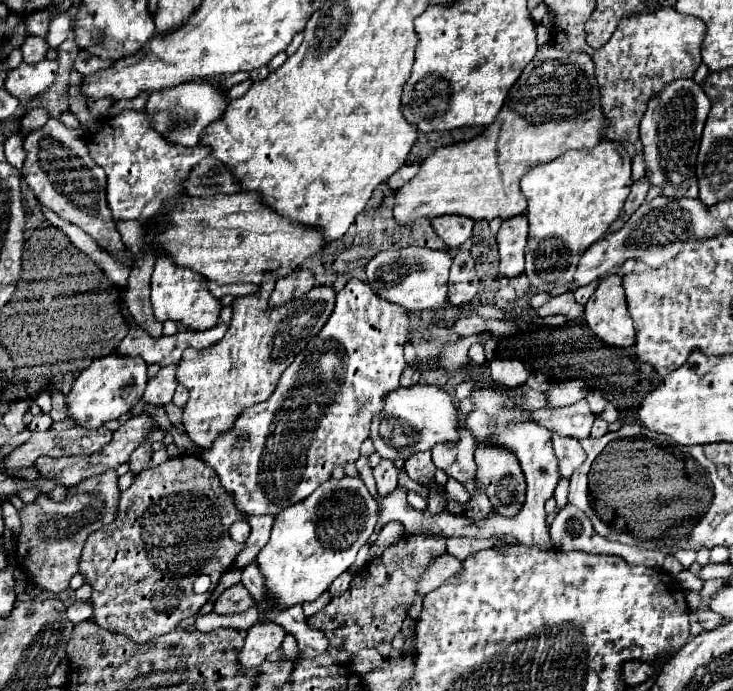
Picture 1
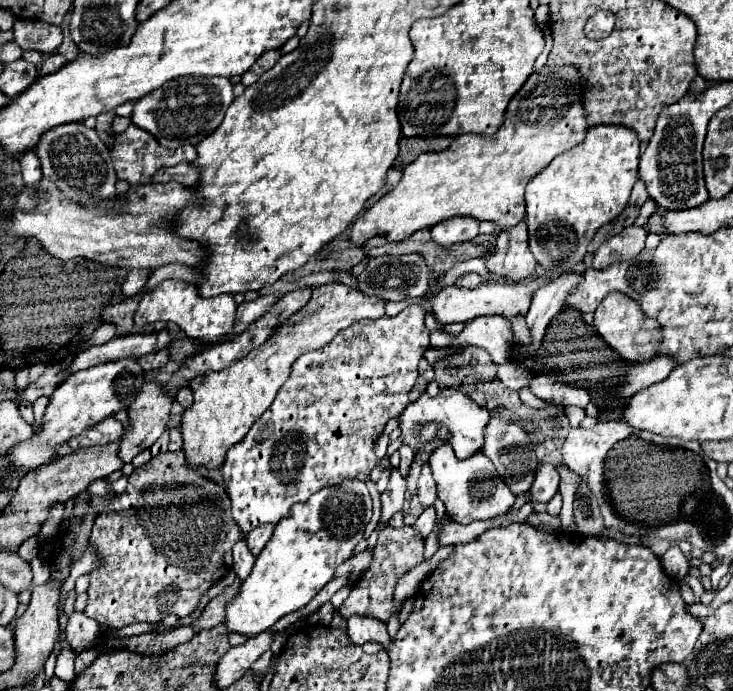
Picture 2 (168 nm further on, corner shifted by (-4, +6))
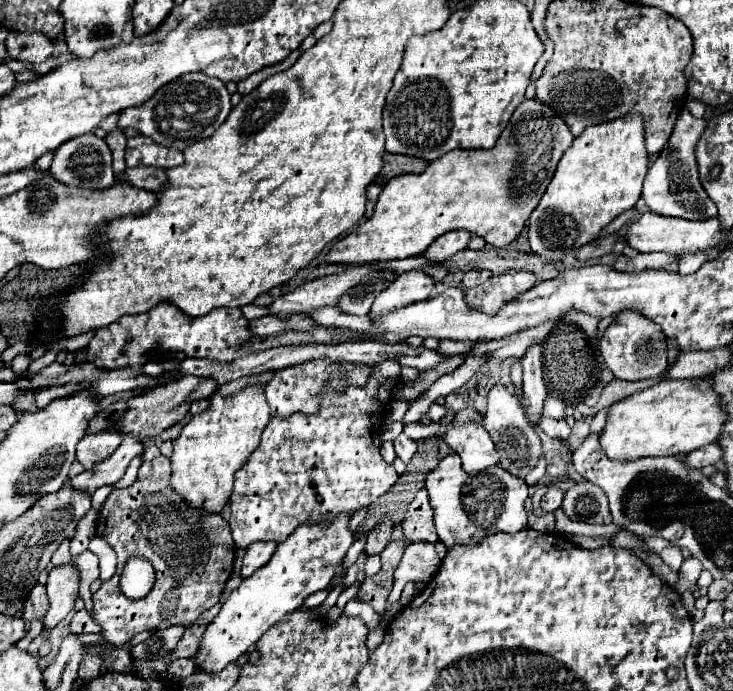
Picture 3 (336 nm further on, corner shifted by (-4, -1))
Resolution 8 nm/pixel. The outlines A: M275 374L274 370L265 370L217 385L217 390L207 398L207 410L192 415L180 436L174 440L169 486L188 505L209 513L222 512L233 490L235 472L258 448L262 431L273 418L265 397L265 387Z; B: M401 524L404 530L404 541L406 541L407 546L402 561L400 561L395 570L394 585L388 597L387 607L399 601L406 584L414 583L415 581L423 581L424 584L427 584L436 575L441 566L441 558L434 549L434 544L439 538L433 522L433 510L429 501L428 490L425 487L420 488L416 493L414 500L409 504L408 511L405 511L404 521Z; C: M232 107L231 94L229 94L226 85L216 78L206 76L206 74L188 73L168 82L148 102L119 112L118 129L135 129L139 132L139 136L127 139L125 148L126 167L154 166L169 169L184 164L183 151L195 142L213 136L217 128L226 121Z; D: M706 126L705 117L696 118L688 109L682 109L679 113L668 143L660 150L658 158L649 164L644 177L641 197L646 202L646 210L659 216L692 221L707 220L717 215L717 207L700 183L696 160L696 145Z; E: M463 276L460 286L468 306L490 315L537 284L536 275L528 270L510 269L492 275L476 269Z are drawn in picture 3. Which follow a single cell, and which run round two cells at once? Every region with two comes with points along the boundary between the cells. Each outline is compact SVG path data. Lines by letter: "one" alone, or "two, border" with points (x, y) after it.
A: one
B: two, border (407, 543), (417, 539), (434, 543)
C: two, border (139, 135), (146, 135), (161, 145), (175, 147), (182, 151)
D: one
E: two, border (493, 275), (478, 285), (463, 289)

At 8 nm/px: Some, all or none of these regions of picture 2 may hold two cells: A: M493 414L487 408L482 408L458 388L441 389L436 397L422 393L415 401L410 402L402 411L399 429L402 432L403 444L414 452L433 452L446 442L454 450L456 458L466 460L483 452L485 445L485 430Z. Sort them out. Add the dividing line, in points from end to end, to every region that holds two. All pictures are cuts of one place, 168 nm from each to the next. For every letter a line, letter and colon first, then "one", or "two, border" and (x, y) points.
A: one

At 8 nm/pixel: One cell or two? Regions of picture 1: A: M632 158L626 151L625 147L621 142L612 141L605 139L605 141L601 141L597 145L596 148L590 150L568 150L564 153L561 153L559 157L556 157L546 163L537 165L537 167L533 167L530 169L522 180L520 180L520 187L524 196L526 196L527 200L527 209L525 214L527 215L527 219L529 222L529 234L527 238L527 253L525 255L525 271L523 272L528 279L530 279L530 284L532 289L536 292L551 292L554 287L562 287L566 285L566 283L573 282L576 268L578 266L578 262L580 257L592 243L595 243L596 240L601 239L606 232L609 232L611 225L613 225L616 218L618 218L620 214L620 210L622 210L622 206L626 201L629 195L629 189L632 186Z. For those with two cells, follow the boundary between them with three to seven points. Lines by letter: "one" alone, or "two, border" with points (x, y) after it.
A: one

